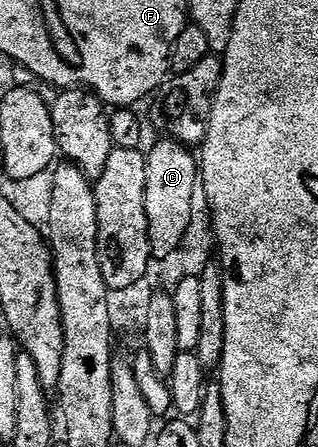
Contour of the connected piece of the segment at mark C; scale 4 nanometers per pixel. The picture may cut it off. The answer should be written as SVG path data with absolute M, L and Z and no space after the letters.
M169 137L159 138L159 143L155 145L146 155L146 168L148 169L148 185L146 186L146 208L148 209L148 237L150 238L150 254L155 260L161 261L168 257L176 249L184 238L184 233L188 233L189 221L192 218L192 193L195 192L196 181L200 177L200 163L196 158L195 152L184 143L178 143L175 139Z

